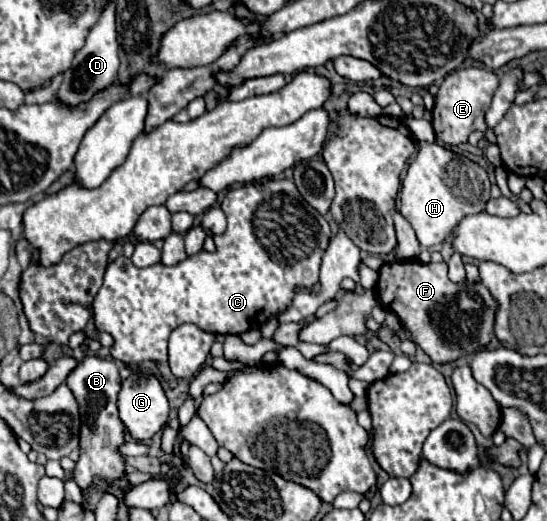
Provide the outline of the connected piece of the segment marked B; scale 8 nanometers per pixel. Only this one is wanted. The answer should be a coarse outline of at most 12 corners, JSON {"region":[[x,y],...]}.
{"region":[[84,357],[66,385],[80,407],[82,491],[124,475],[126,427],[112,359]]}

